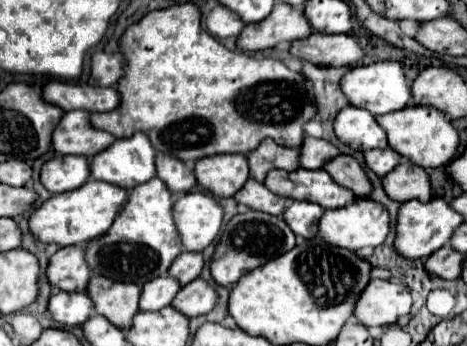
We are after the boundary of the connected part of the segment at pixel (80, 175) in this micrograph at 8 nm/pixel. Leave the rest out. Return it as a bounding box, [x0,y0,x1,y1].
[41,155,91,193]

